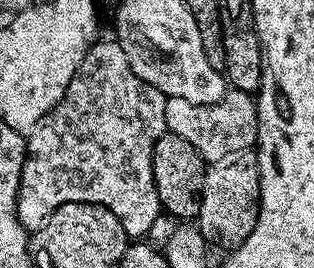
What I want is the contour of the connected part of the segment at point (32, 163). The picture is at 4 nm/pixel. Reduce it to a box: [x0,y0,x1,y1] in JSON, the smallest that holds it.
[18,37,167,241]

